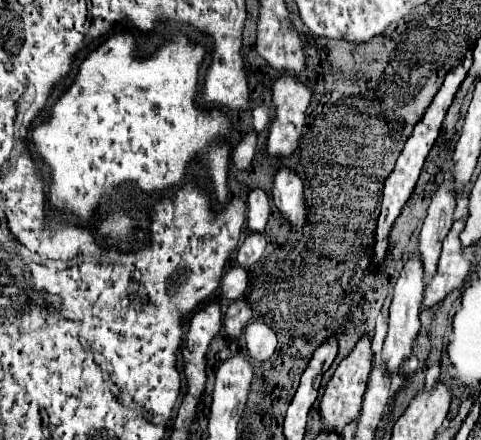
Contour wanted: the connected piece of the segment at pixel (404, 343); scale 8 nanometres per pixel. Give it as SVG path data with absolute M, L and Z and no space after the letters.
M416 251L406 259L404 269L402 269L398 281L396 281L394 297L392 297L392 305L390 305L388 333L386 333L384 349L382 349L382 355L380 355L380 359L386 361L386 365L388 365L388 373L392 373L392 375L398 373L398 369L402 367L406 357L412 353L414 339L418 337L418 331L420 331L420 305L422 305L422 297L424 297L424 285L426 285L426 279L424 279L424 271L422 271L422 257Z

